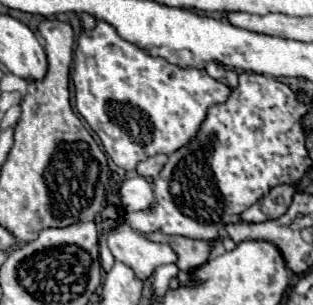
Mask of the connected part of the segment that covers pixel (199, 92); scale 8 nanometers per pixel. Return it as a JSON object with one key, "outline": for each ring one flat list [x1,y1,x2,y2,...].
{"outline":[[97,20,95,28,83,30,77,40,75,48,75,62,73,62,73,84,75,84,75,100,79,100,79,114,91,126,91,130,101,138,105,152,111,160,123,170,135,170,137,164,155,154,173,154,175,150,183,148,201,128,203,120,207,118,207,108,213,104,227,102,231,88,221,84,219,80,211,78,201,68,181,68,165,58,149,56,139,46,123,40,117,30]]}

